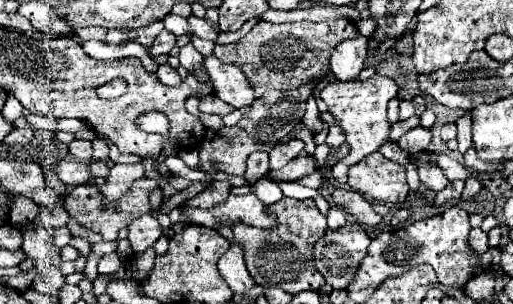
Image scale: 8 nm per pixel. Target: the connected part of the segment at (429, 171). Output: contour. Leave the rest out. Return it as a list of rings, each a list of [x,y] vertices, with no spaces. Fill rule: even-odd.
[[[436,165],[418,167],[418,175],[420,181],[422,181],[430,191],[438,192],[444,189],[449,183],[443,171]]]

